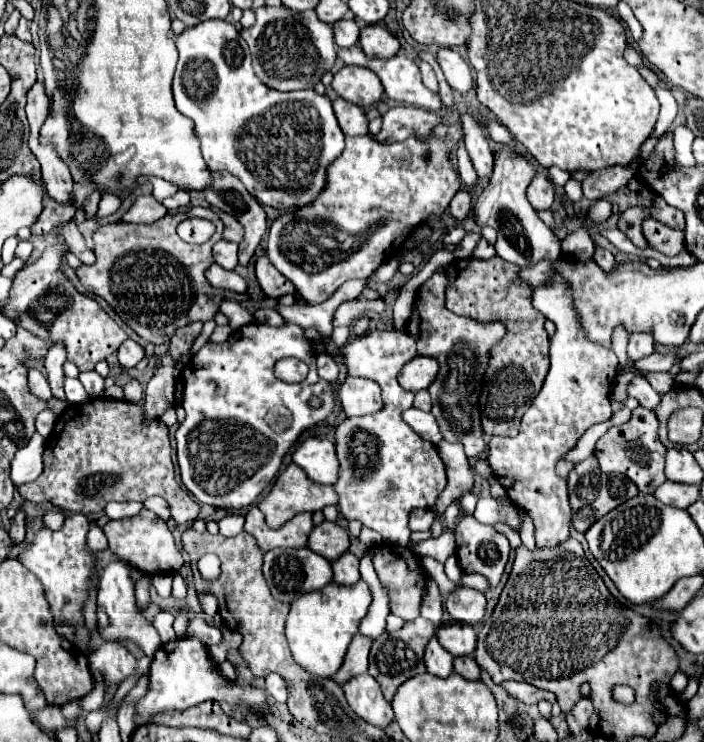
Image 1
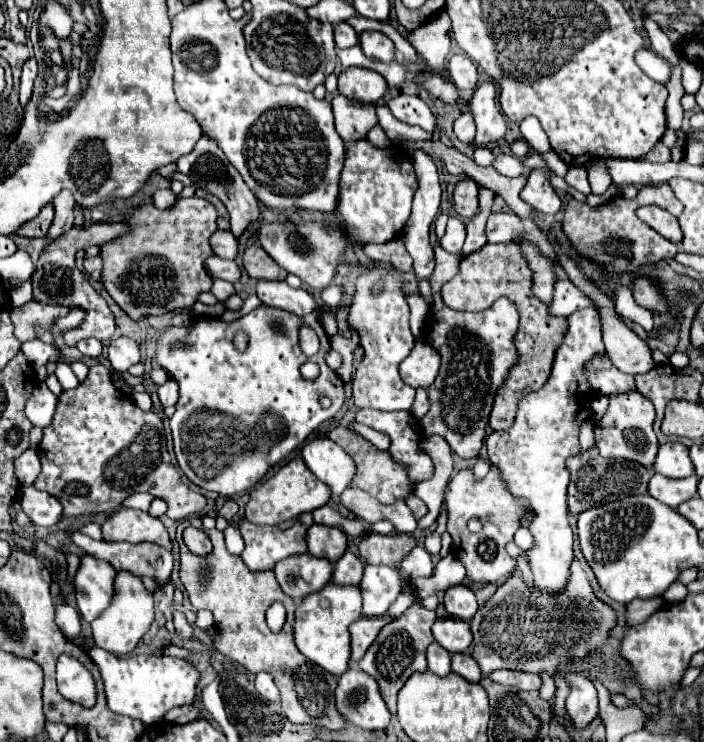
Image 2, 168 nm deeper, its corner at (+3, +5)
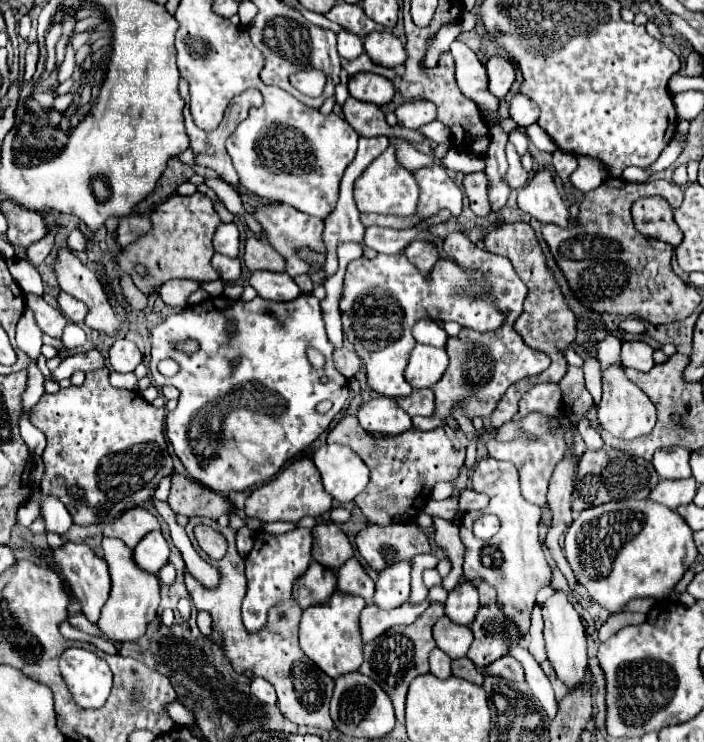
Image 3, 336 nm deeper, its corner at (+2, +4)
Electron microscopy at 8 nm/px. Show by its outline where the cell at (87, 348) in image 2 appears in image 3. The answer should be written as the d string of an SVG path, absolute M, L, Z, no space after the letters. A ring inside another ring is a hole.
M67 323L65 331L63 331L63 337L61 337L61 341L63 341L63 345L65 345L67 351L79 349L85 343L85 339L87 339L87 335L85 335L85 331L83 331L81 325Z

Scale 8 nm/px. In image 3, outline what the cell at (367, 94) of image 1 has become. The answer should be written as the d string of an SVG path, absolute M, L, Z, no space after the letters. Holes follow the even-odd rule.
M357 73L349 79L349 93L359 101L369 101L375 105L391 103L395 87L389 79L375 73Z

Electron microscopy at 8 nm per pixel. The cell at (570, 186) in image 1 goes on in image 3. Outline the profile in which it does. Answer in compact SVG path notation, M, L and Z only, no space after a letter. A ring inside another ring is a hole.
M577 157L577 161L579 161L579 167L571 175L571 183L579 191L591 191L605 181L607 173L601 161L595 161L593 157Z

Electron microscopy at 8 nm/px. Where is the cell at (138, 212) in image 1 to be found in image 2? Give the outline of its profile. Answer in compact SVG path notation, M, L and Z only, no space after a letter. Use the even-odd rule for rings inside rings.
M158 190L158 192L154 192L154 196L152 196L152 204L154 204L156 208L164 210L164 208L168 208L168 206L174 204L174 198L176 198L176 196L174 196L170 190Z

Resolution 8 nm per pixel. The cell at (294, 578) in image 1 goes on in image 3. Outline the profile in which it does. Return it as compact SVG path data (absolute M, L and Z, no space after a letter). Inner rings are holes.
M313 561L305 571L305 575L295 581L293 597L301 609L307 609L313 605L327 603L335 591L337 591L335 571Z

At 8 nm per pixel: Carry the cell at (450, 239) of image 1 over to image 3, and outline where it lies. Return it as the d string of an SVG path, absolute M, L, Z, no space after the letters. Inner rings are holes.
M513 143L507 145L507 161L509 161L509 169L507 169L505 181L509 183L511 189L521 189L521 187L527 183L529 173L521 167L521 157L519 157L519 153L515 151Z

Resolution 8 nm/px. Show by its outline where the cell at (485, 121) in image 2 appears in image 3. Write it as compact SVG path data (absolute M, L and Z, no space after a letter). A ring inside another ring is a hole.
M493 55L493 57L489 57L489 61L487 61L489 91L495 97L503 99L509 93L513 81L515 81L515 73L517 73L517 67L513 65L511 57L507 57L507 55Z

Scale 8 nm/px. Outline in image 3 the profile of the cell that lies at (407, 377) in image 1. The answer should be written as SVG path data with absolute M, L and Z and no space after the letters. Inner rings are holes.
M417 343L405 369L405 379L413 389L433 387L443 377L447 365L449 357L445 349Z

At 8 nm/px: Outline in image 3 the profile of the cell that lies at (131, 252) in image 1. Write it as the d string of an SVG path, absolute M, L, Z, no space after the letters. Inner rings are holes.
M195 193L189 197L183 195L171 195L167 201L159 203L153 213L151 213L153 229L143 235L139 241L133 245L127 245L121 249L117 255L119 267L131 275L135 281L135 263L141 263L149 269L149 281L135 281L139 291L153 293L159 289L159 283L169 281L169 279L193 279L193 281L213 281L219 275L211 267L211 257L213 257L213 245L211 237L217 229L219 215L213 209L213 201L203 195Z

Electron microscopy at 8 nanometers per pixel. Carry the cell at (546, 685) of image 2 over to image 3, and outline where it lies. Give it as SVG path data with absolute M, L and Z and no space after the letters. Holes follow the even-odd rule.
M536 604L531 613L531 625L527 635L526 646L528 646L528 651L534 656L539 664L547 659L543 627L544 621L542 618L541 607Z

